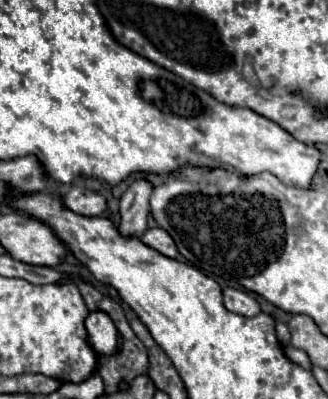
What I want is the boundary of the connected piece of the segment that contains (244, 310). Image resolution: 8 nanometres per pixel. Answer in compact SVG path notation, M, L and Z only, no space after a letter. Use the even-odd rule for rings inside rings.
M223 288L223 300L225 300L225 306L231 312L237 312L237 314L243 314L243 316L257 316L261 312L259 302L245 290Z

